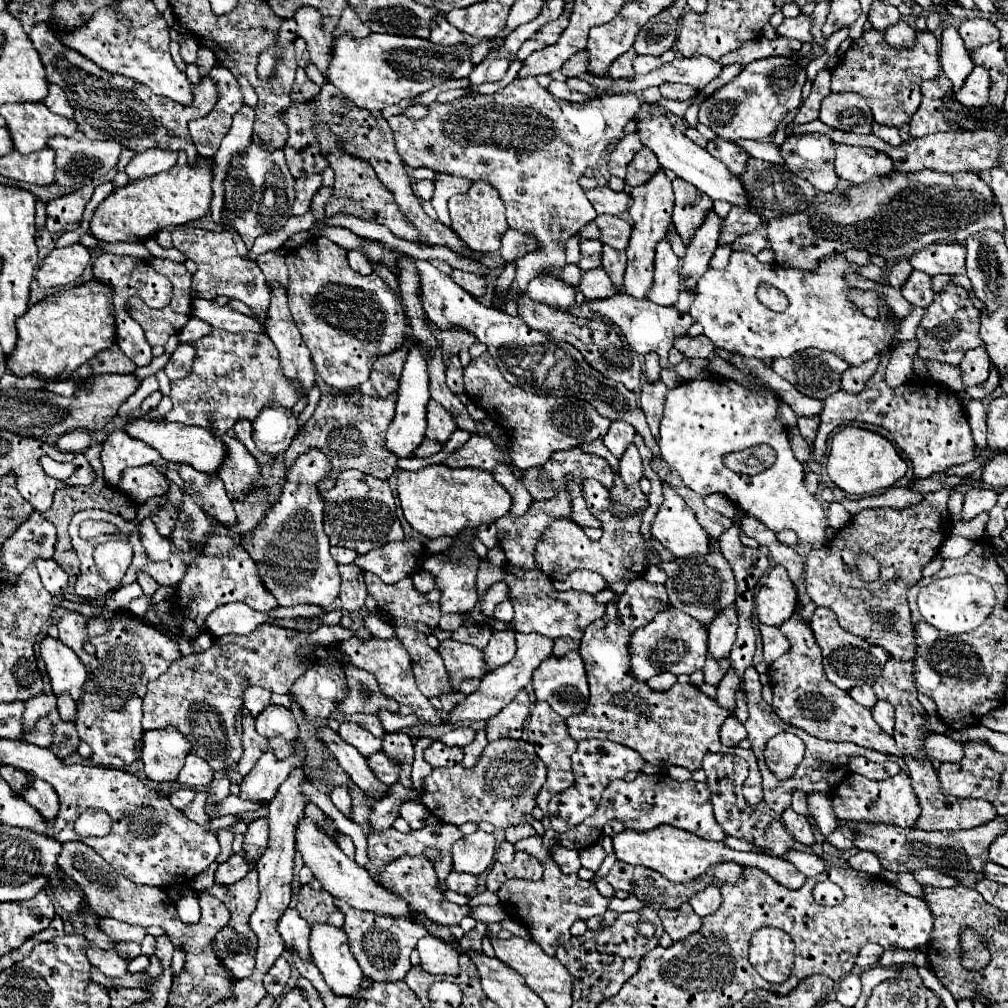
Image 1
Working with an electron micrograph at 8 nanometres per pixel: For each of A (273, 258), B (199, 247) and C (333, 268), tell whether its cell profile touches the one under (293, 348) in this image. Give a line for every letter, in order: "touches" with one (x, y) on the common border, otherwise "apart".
A: touches (277, 282)
B: touches (268, 303)
C: touches (299, 332)

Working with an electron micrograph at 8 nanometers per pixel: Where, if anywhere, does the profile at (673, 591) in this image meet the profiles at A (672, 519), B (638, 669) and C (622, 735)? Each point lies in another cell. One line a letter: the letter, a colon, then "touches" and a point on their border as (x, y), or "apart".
A: touches (698, 553)
B: touches (689, 615)
C: touches (666, 594)

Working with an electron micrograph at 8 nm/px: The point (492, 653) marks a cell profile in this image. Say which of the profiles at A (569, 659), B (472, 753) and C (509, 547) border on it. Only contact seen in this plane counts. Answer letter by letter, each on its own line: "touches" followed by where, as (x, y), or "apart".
A: apart
B: apart
C: apart

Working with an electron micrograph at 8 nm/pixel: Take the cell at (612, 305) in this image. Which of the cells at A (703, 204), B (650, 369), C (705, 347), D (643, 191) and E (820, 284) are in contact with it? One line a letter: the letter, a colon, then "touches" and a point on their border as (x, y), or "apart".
A: apart
B: touches (655, 355)
C: touches (677, 338)
D: touches (633, 296)
E: touches (692, 317)

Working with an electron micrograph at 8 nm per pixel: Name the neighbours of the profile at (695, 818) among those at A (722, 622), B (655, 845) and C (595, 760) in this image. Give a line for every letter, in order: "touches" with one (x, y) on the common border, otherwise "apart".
A: apart
B: touches (678, 828)
C: touches (597, 806)

